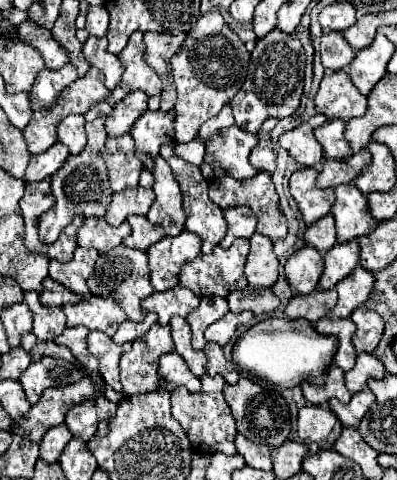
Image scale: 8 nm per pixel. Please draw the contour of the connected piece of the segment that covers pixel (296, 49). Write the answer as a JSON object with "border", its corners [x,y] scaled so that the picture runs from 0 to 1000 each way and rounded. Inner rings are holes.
{"border":[[[685,60],[670,77],[650,81],[630,119],[625,160],[579,215],[594,260],[625,277],[650,277],[655,260],[675,244],[715,248],[736,240],[756,219],[766,177],[766,127],[766,98],[741,73],[710,69],[705,60]]]}

